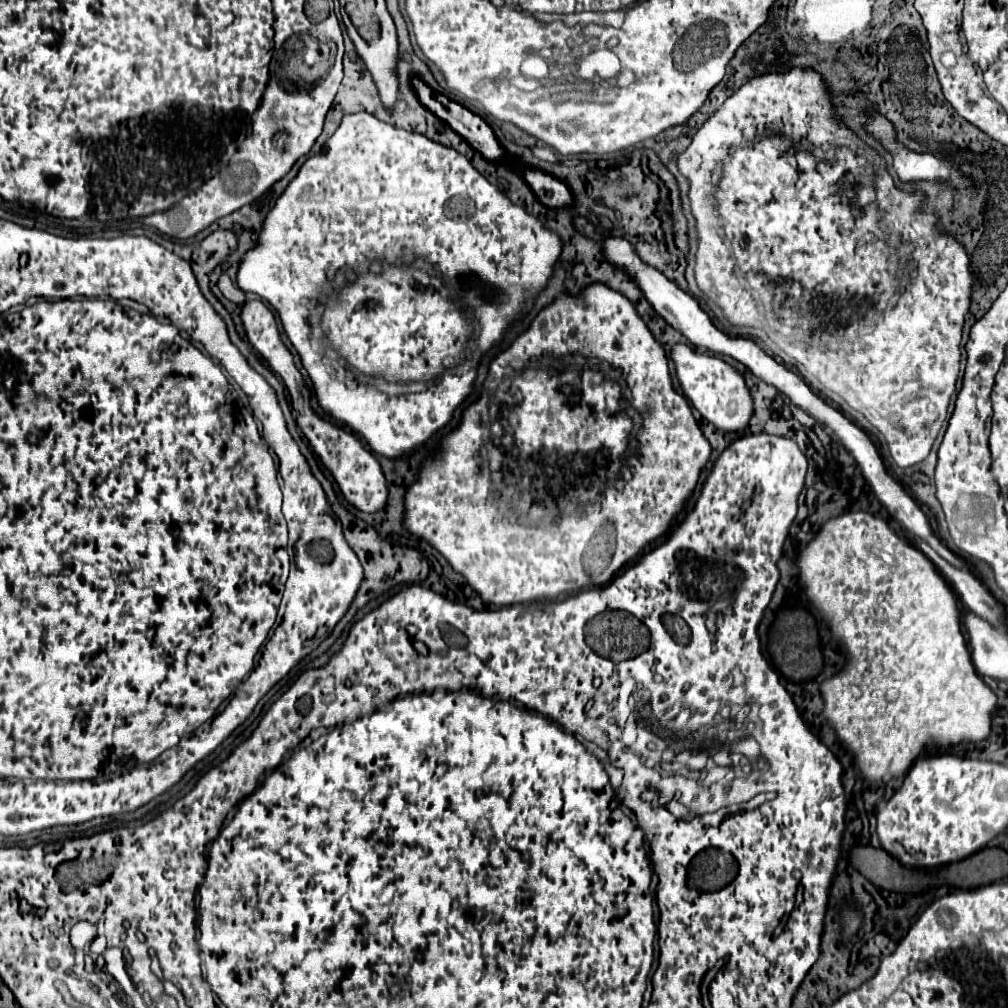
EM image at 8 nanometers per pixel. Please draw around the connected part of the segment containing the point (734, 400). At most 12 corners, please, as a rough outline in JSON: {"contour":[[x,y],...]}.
{"contour":[[675,345],[683,393],[717,429],[753,417],[745,377],[727,361]]}

